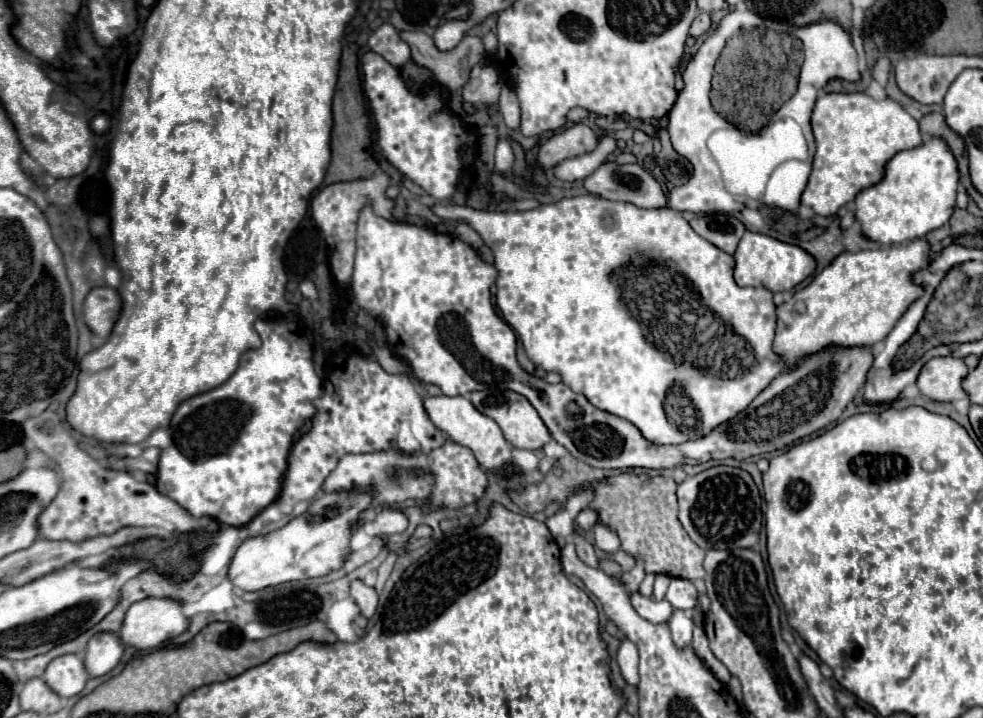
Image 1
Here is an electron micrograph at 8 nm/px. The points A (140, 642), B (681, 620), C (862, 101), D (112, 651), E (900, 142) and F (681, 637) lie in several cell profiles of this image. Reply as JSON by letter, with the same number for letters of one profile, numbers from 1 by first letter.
{"A":1,"B":2,"C":3,"D":4,"E":3,"F":2}

